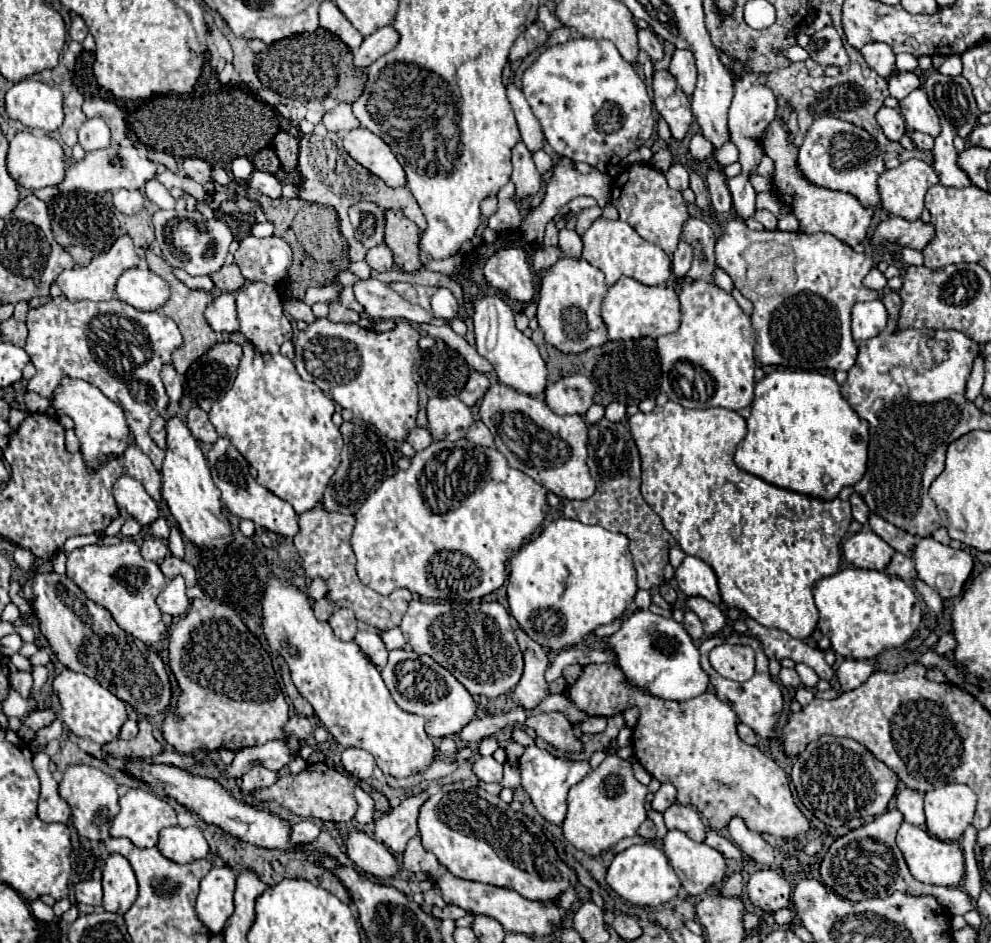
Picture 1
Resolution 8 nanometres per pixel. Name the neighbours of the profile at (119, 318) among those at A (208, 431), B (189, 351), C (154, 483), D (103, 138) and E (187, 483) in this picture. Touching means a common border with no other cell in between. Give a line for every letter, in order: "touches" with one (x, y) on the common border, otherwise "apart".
A: apart
B: touches (179, 331)
C: touches (148, 456)
D: apart
E: touches (163, 459)

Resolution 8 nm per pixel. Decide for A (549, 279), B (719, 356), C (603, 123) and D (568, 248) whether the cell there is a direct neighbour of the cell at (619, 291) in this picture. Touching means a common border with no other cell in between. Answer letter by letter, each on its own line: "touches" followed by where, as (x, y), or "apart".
A: touches (602, 317)
B: touches (680, 316)
C: apart
D: apart

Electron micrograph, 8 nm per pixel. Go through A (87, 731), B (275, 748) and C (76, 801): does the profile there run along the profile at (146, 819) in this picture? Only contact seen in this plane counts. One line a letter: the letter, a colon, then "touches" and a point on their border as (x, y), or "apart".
A: apart
B: apart
C: touches (114, 817)

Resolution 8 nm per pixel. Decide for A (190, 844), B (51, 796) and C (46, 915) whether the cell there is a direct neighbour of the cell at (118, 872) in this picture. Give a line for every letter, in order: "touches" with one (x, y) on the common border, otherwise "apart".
A: apart
B: apart
C: apart

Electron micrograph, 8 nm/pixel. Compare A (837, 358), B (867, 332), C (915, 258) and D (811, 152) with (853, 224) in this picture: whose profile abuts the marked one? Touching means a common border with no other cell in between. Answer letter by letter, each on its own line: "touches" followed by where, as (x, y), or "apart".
A: touches (827, 233)
B: apart
C: apart
D: touches (826, 187)

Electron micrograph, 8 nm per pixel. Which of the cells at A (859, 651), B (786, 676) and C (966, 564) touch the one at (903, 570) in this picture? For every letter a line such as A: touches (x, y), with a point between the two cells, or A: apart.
A: touches (898, 577)
B: apart
C: touches (914, 566)

